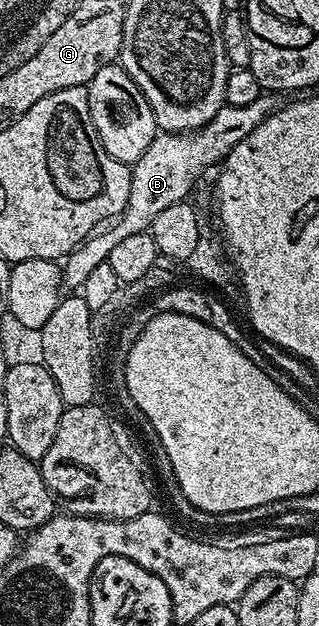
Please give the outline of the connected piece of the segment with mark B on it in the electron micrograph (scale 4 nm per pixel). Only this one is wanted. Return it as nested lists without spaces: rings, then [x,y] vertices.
[[[263,92],[259,98],[252,100],[252,104],[222,106],[220,112],[216,112],[216,116],[212,116],[212,120],[208,120],[199,130],[189,130],[187,134],[155,134],[152,144],[144,148],[144,156],[132,164],[128,204],[122,213],[85,238],[61,263],[63,287],[70,292],[77,291],[96,269],[96,264],[109,259],[112,248],[116,248],[120,240],[147,233],[164,208],[187,201],[191,197],[190,189],[197,184],[198,177],[209,166],[217,167],[228,156],[228,152],[232,152],[232,148],[236,148],[236,144],[240,144],[240,140],[244,140],[252,128],[256,128],[256,124],[263,122],[273,110],[278,109],[278,98],[277,93]]]

